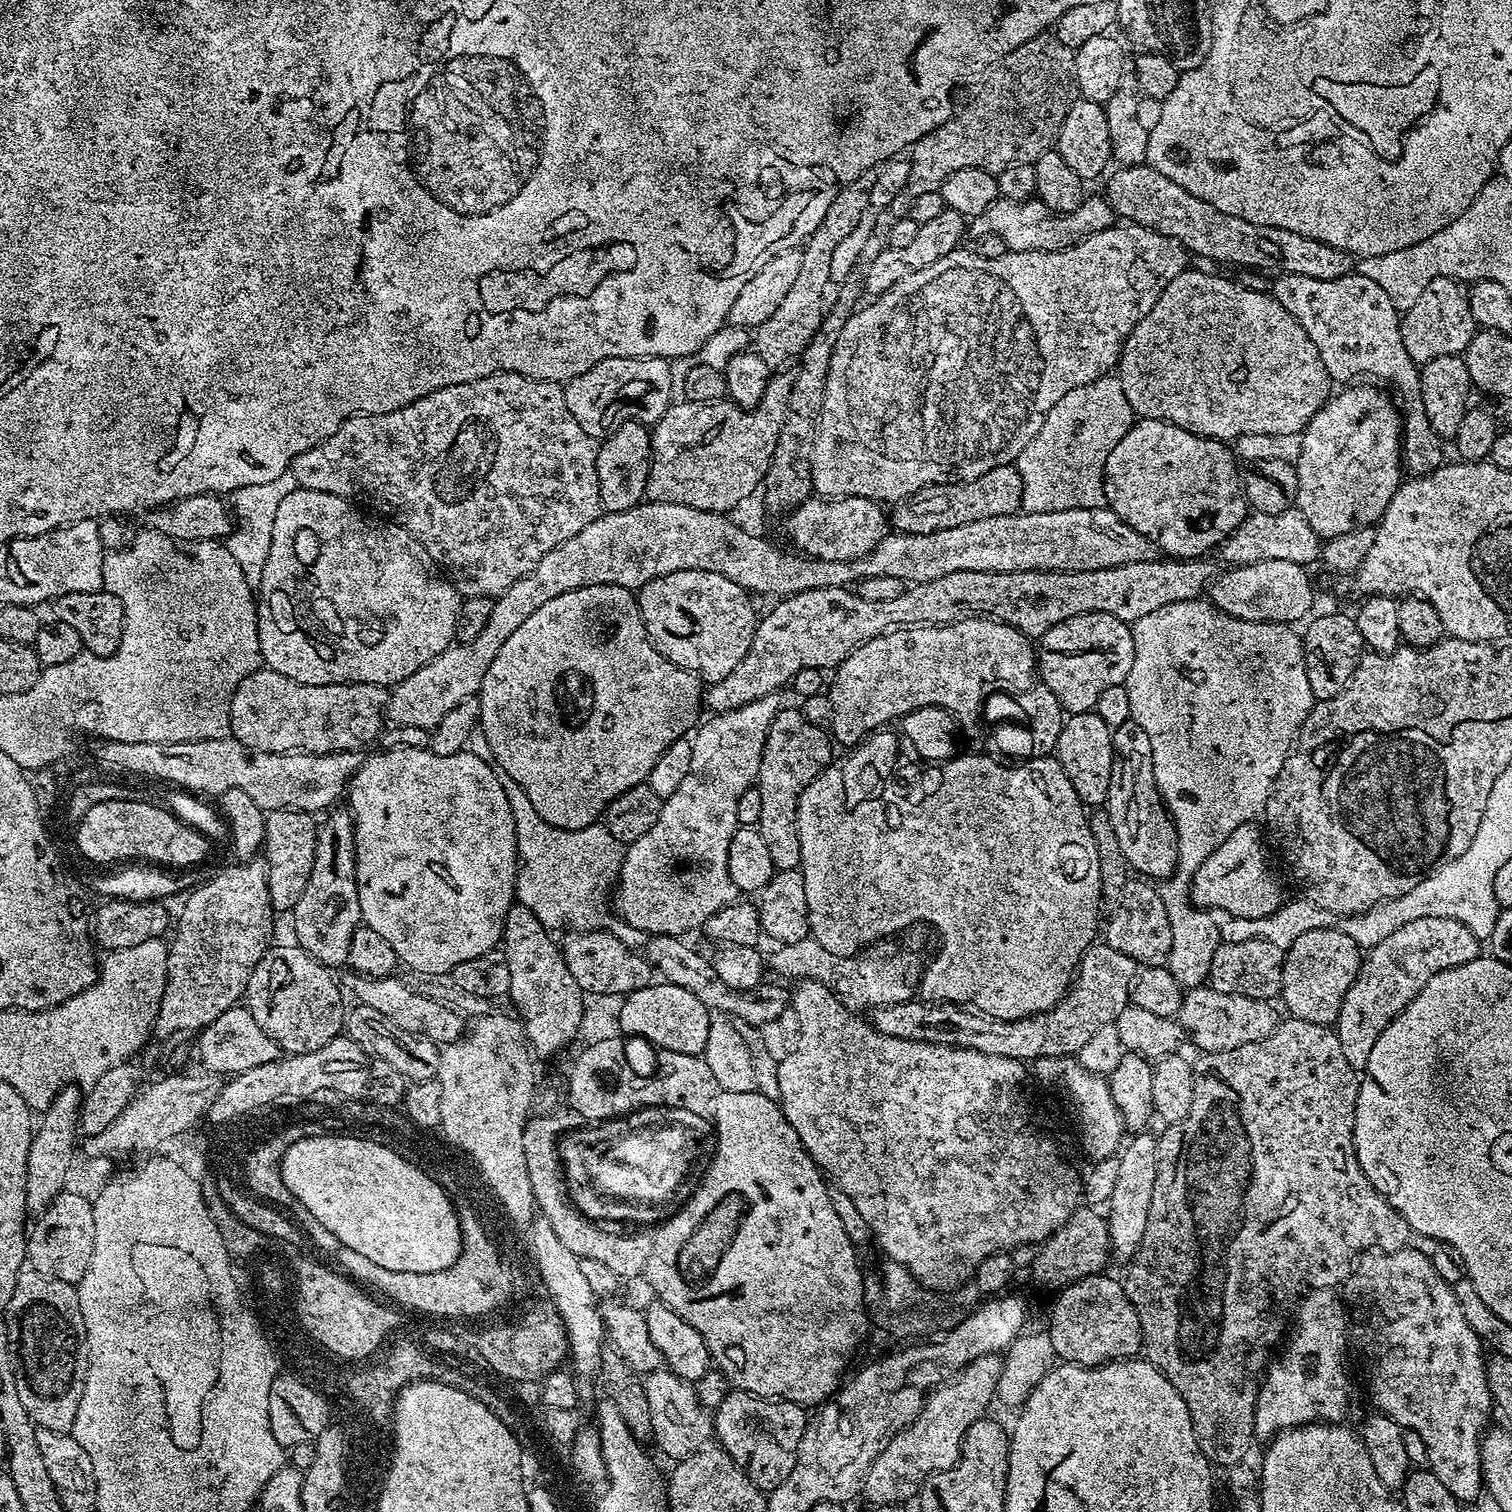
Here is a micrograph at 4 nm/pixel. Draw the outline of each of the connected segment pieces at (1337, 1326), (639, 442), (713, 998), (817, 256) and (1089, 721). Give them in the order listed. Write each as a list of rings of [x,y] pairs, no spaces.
[[[1336,1288],[1312,1289],[1295,1309],[1294,1323],[1287,1340],[1283,1345],[1284,1353],[1280,1357],[1277,1355],[1269,1363],[1262,1377],[1254,1414],[1257,1437],[1271,1438],[1285,1428],[1298,1428],[1301,1424],[1340,1422],[1348,1412],[1348,1364],[1344,1361],[1344,1355],[1347,1354],[1348,1348],[1350,1352],[1350,1317],[1341,1293]]]
[[[625,420],[618,430],[603,437],[596,449],[598,494],[604,512],[630,510],[645,499],[646,478],[652,461],[652,438],[649,429],[637,420]]]
[[[652,936],[645,943],[642,949],[642,955],[657,973],[662,975],[663,983],[673,984],[674,986],[682,986],[682,990],[690,990],[690,994],[694,994],[694,998],[698,998],[698,1002],[702,1002],[713,1013],[725,1012],[725,1017],[731,1018],[733,1021],[741,1020],[744,1024],[772,1024],[779,1018],[783,1012],[787,1013],[790,1008],[790,992],[786,987],[779,988],[776,984],[768,984],[769,982],[761,983],[759,988],[755,988],[753,992],[739,992],[738,990],[730,990],[730,986],[726,986],[726,982],[722,982],[718,978],[718,974],[714,970],[711,959],[706,955],[703,956],[700,952],[695,952],[690,945],[687,944],[687,939],[679,936]]]
[[[876,168],[866,170],[858,174],[854,182],[850,182],[845,188],[838,190],[838,194],[834,194],[834,202],[830,202],[830,210],[826,210],[822,222],[818,222],[818,230],[814,230],[814,234],[810,234],[802,245],[801,265],[795,283],[791,284],[786,298],[779,303],[770,318],[755,327],[754,351],[758,353],[762,362],[768,364],[769,369],[779,369],[776,367],[786,363],[787,360],[795,361],[803,354],[814,334],[820,329],[826,311],[824,287],[829,287],[830,284],[830,258],[834,254],[834,246],[839,246],[842,238],[847,238],[850,230],[858,226],[862,214],[869,211],[868,191],[870,186],[874,186],[876,174]]]
[[[1096,711],[1077,712],[1065,719],[1054,756],[1085,806],[1107,805],[1112,773],[1112,729],[1098,718]]]

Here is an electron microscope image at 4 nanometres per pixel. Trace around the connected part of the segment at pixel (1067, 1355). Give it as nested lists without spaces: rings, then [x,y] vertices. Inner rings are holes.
[[[1093,1274],[1059,1289],[1057,1296],[1060,1297],[1052,1308],[1052,1317],[1048,1320],[1046,1331],[1050,1342],[1054,1342],[1057,1357],[1063,1363],[1080,1364],[1083,1368],[1096,1368],[1099,1364],[1110,1364],[1114,1360],[1135,1357],[1141,1351],[1142,1337],[1136,1307],[1130,1302],[1119,1279],[1111,1280],[1108,1274]]]

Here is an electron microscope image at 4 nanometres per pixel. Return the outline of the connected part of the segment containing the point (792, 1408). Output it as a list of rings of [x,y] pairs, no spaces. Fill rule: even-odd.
[[[739,1390],[729,1391],[726,1398],[714,1409],[710,1424],[714,1429],[714,1440],[725,1454],[732,1459],[742,1475],[748,1479],[748,1483],[761,1490],[771,1490],[778,1487],[790,1474],[790,1470],[796,1461],[796,1451],[800,1445],[800,1439],[804,1428],[808,1425],[809,1417],[804,1416],[805,1409],[801,1405],[790,1402],[773,1402],[767,1398],[749,1396],[747,1392]]]

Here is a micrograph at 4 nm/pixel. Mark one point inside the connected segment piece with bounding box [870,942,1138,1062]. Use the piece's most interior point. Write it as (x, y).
(1100, 990)

